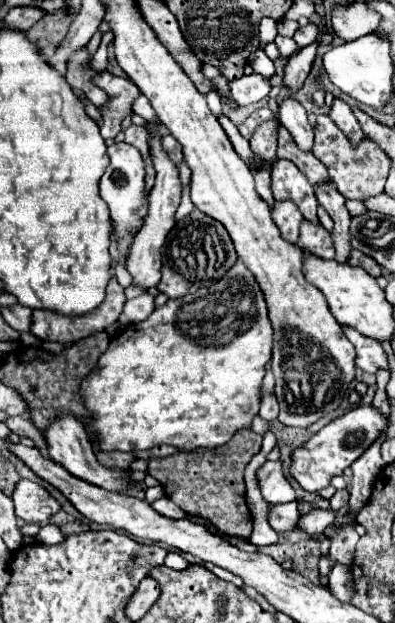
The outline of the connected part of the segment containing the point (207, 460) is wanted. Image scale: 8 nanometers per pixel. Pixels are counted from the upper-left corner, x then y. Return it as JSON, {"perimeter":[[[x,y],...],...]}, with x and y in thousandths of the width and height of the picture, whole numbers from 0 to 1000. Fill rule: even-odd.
{"perimeter":[[[613,689],[552,721],[446,724],[430,734],[385,734],[375,759],[405,772],[420,795],[476,827],[506,827],[582,862],[628,865],[641,851],[623,809],[618,753],[663,717],[663,698],[638,689]]]}

